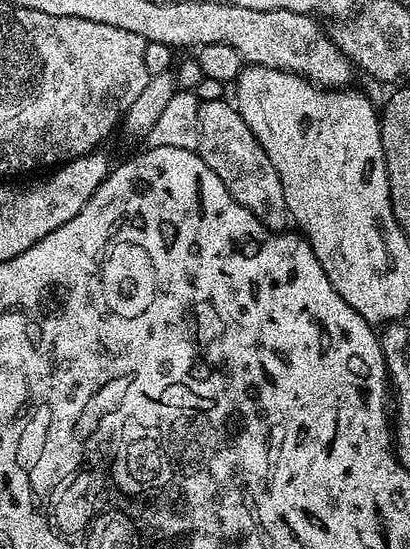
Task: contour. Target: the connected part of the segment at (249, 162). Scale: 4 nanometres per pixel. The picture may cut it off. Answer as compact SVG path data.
M220 99L201 103L195 150L209 166L211 173L223 181L227 193L231 193L231 197L247 208L264 227L274 233L281 233L288 228L285 226L290 226L289 210L283 197L279 173L275 173L271 157L263 153L263 145L259 145L255 133L247 129L247 121L243 121L232 102Z

